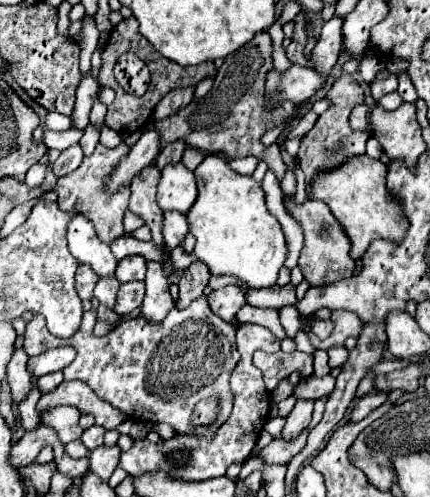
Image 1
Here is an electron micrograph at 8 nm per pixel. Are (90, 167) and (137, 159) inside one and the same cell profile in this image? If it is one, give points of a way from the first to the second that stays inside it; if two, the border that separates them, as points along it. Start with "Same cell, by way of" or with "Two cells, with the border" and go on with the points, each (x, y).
Two cells, with the border (130, 185), (122, 185), (114, 192), (108, 191), (107, 187), (112, 173), (120, 165), (124, 157), (128, 157), (131, 147)

